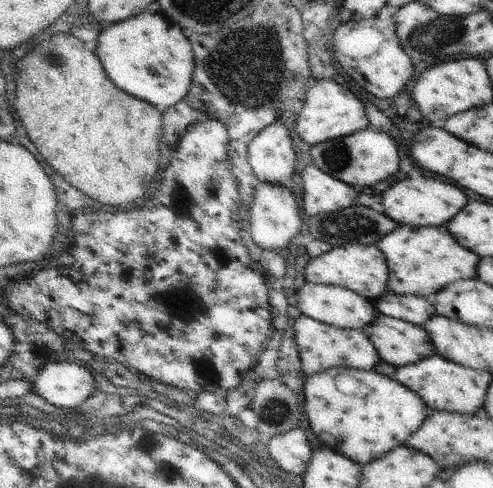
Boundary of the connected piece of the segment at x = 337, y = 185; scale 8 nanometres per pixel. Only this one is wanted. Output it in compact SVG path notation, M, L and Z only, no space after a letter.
M312 162L300 175L304 201L301 207L310 217L353 207L354 200L360 199L359 190L324 174Z

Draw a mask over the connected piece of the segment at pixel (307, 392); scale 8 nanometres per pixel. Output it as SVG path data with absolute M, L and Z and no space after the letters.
M334 367L307 375L303 389L304 412L318 445L361 465L402 446L435 411L407 386L374 369Z

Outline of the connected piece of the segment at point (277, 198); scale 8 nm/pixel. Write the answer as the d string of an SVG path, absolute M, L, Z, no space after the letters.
M254 180L254 193L249 210L248 229L252 240L264 250L280 250L285 252L290 240L305 228L298 213L299 206L289 187Z

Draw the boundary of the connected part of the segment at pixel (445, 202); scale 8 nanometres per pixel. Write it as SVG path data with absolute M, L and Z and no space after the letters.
M425 177L406 178L406 180L400 180L384 192L380 208L386 216L389 216L398 225L442 227L464 208L467 201L468 198L466 198L464 190L460 190L448 181L442 182L440 179Z

